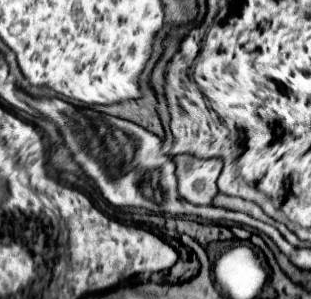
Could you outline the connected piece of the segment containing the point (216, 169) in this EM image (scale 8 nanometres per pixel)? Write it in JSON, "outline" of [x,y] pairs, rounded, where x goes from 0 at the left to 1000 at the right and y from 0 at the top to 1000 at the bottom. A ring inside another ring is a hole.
{"outline":[[[566,515],[559,542],[579,656],[617,682],[682,682],[682,662],[701,642],[695,602],[714,569],[714,535]]]}

